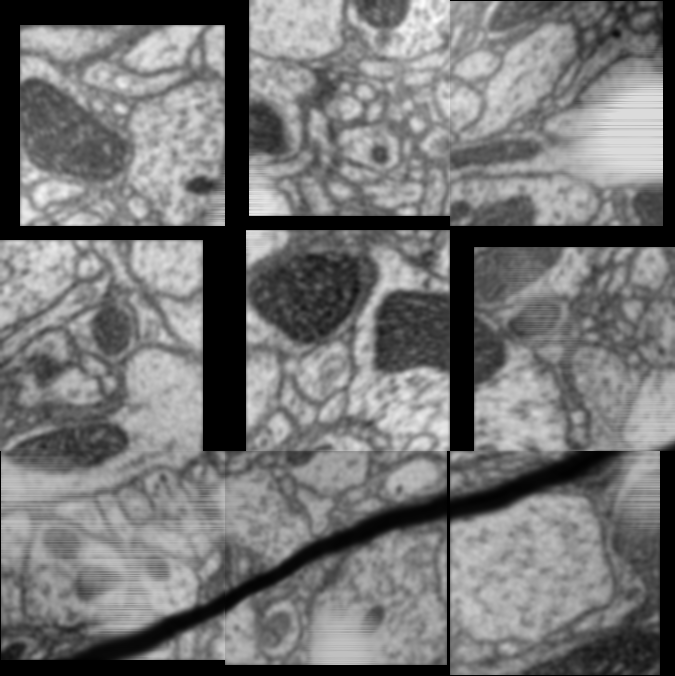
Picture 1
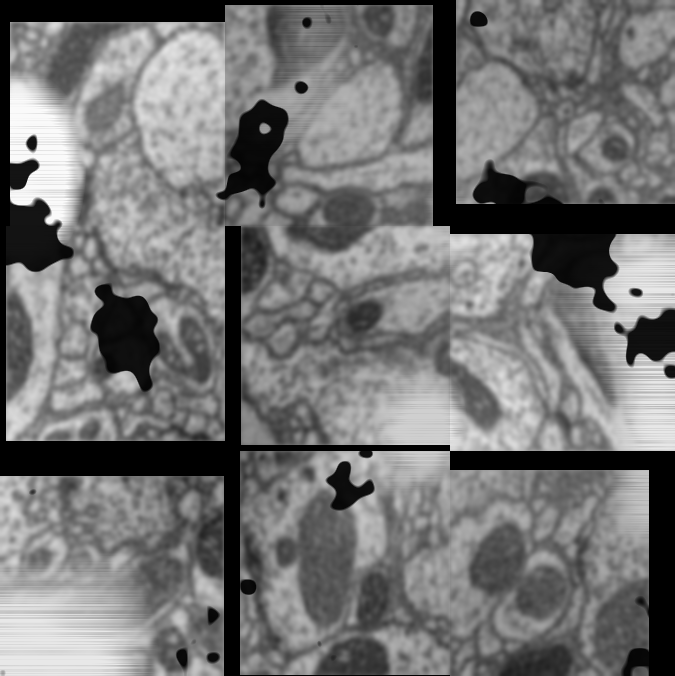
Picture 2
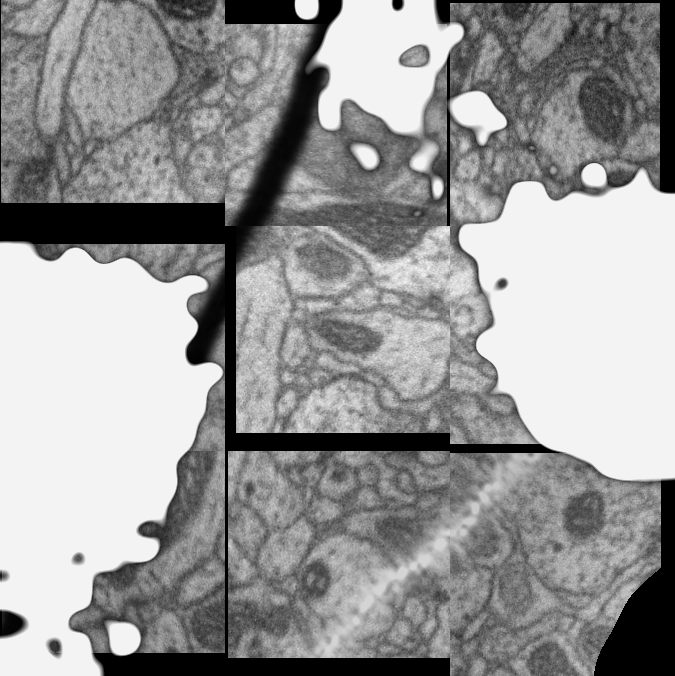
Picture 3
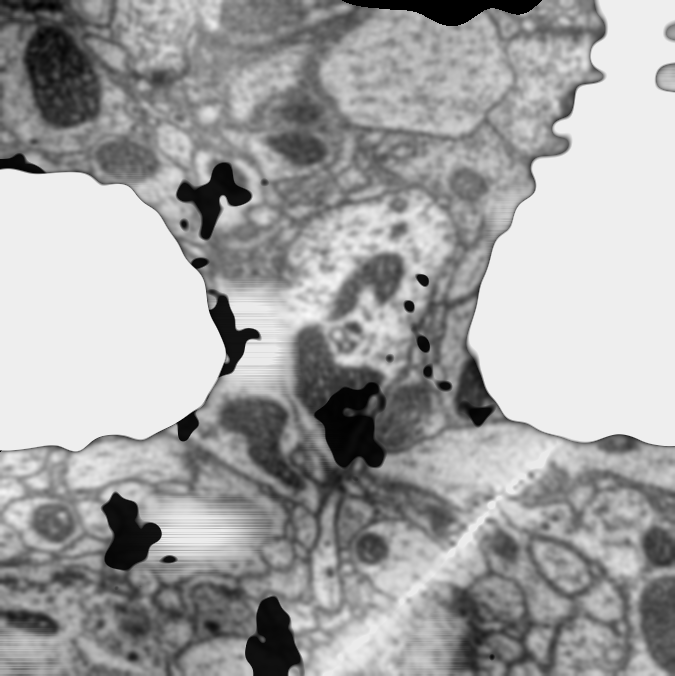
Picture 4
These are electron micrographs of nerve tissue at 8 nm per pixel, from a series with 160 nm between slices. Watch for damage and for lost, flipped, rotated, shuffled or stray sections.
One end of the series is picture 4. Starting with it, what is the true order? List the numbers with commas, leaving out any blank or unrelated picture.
4, 3, 1, 2

